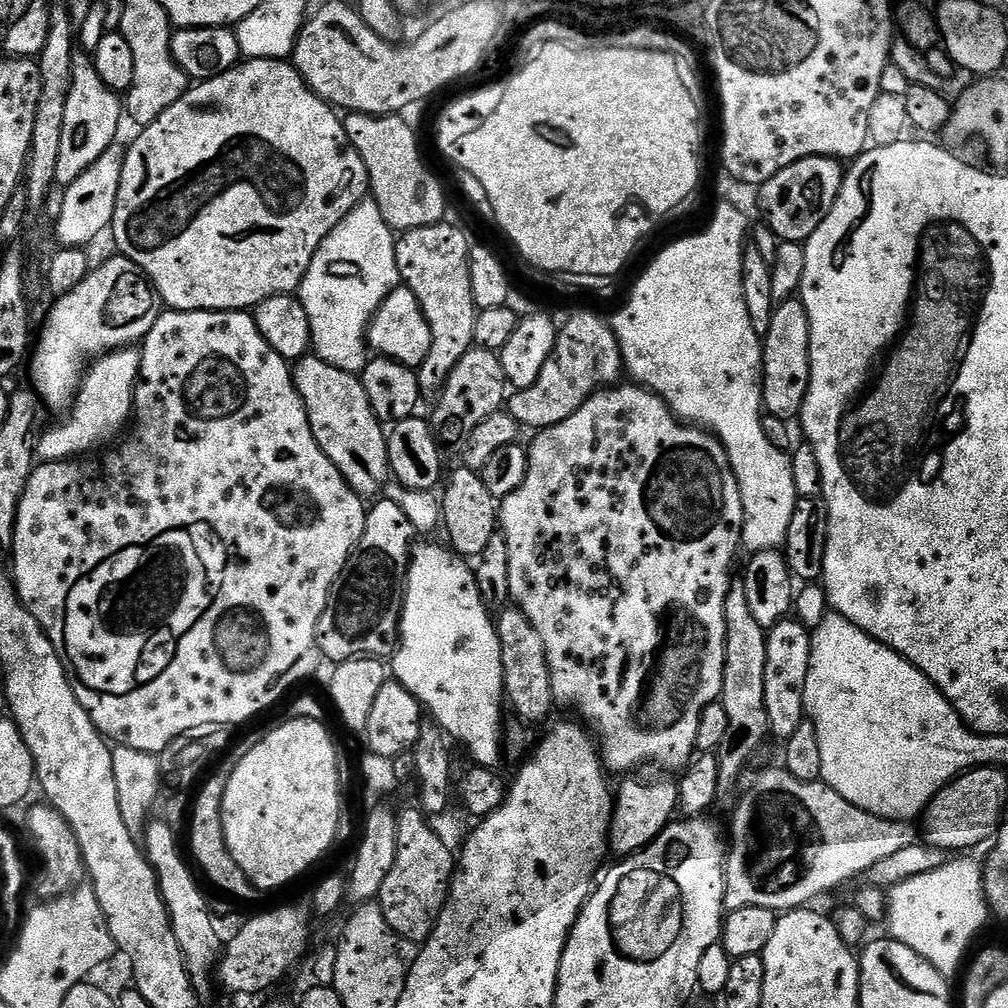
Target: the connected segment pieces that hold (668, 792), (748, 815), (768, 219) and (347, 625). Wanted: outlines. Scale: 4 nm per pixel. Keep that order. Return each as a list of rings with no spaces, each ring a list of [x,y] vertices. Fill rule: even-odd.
[[[624,778],[621,780],[624,780],[620,784],[620,789],[617,787],[614,792],[614,803],[612,806],[612,827],[608,829],[608,843],[607,847],[609,849],[612,848],[614,851],[617,852],[617,857],[623,858],[625,856],[630,856],[634,852],[640,852],[644,847],[646,847],[648,844],[652,843],[653,840],[656,840],[658,837],[660,837],[660,831],[663,830],[663,828],[667,828],[670,821],[677,815],[678,812],[678,803],[677,803],[677,793],[678,793],[678,784],[675,779],[672,780],[628,780],[632,778]]]
[[[780,766],[768,768],[753,782],[752,789],[737,802],[736,809],[732,812],[732,829],[726,832],[730,845],[727,847],[724,857],[724,907],[728,912],[733,912],[750,906],[762,906],[771,912],[783,914],[791,912],[793,908],[811,905],[813,903],[811,900],[816,900],[819,896],[834,891],[839,884],[844,884],[847,880],[854,879],[855,876],[863,877],[874,865],[882,862],[882,858],[890,858],[890,854],[894,854],[898,850],[906,850],[906,846],[913,843],[914,840],[912,826],[911,823],[903,820],[888,820],[885,816],[875,816],[872,812],[862,810],[858,806],[846,802],[846,798],[842,798],[833,788],[829,788],[823,782],[798,780]]]
[[[811,156],[786,166],[786,170],[774,174],[774,178],[759,185],[760,212],[764,215],[762,220],[777,241],[800,244],[812,237],[822,218],[826,218],[834,206],[844,181],[844,173],[841,161]]]
[[[390,498],[377,499],[376,505],[367,509],[366,526],[362,530],[362,538],[356,541],[344,568],[336,581],[332,583],[332,591],[328,593],[328,601],[320,615],[316,627],[316,647],[319,655],[324,655],[331,662],[354,660],[357,658],[391,657],[400,635],[400,605],[402,603],[402,573],[410,558],[408,543],[414,537],[414,529],[410,518]]]

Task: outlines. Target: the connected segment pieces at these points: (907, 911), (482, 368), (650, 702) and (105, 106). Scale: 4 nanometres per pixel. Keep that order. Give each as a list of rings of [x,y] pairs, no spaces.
[[[948,871],[918,874],[918,878],[910,878],[891,888],[886,896],[886,925],[888,924],[887,935],[891,939],[910,946],[910,950],[930,961],[945,978],[952,978],[956,967],[965,963],[969,955],[968,943],[979,934],[980,927],[987,922],[990,909],[984,898],[983,881],[979,871]]]
[[[473,347],[471,352],[454,366],[454,370],[448,376],[448,381],[438,393],[440,401],[436,409],[430,415],[432,432],[437,441],[445,444],[459,445],[467,437],[482,418],[490,418],[490,414],[501,411],[506,404],[506,381],[502,362],[499,355],[491,348]]]
[[[620,382],[620,383],[617,383],[617,384],[616,384],[616,385],[615,385],[615,386],[609,386],[609,387],[606,387],[606,388],[602,388],[602,389],[599,389],[599,390],[597,390],[597,391],[595,391],[595,392],[593,392],[593,394],[592,394],[592,396],[591,396],[591,397],[589,397],[589,399],[588,399],[588,400],[587,400],[587,401],[585,401],[585,403],[584,403],[584,404],[583,404],[583,405],[581,405],[581,407],[580,407],[580,408],[579,408],[579,409],[578,409],[578,410],[574,410],[574,412],[573,412],[573,413],[572,413],[572,414],[570,414],[570,416],[569,416],[569,417],[568,417],[568,418],[566,418],[566,419],[565,419],[565,420],[563,420],[563,421],[562,421],[562,422],[558,422],[558,423],[557,423],[557,424],[555,424],[555,425],[554,425],[554,426],[550,426],[550,427],[549,427],[549,428],[542,428],[542,429],[539,429],[539,431],[537,431],[537,432],[536,432],[536,433],[535,433],[535,435],[533,435],[533,436],[536,436],[536,437],[534,437],[534,438],[533,438],[533,440],[532,440],[532,445],[530,445],[530,446],[529,446],[529,445],[527,445],[527,448],[526,448],[526,455],[527,455],[527,457],[528,457],[528,465],[527,465],[527,466],[526,466],[526,472],[525,472],[525,474],[524,474],[524,480],[523,480],[523,481],[521,481],[521,483],[520,483],[520,484],[519,484],[519,485],[518,485],[518,487],[516,487],[516,488],[515,488],[515,489],[514,489],[514,491],[513,491],[513,492],[511,492],[511,493],[510,493],[510,495],[508,495],[508,496],[506,496],[506,497],[503,497],[503,499],[501,499],[501,500],[500,500],[500,501],[499,501],[499,504],[498,504],[498,528],[499,528],[499,531],[500,531],[500,532],[501,532],[501,533],[502,533],[502,537],[503,537],[503,538],[504,538],[504,540],[505,540],[505,546],[506,546],[506,550],[507,550],[507,551],[508,551],[508,564],[509,564],[509,588],[508,588],[508,596],[509,596],[509,597],[510,597],[510,600],[511,600],[511,603],[512,603],[512,604],[513,604],[513,605],[515,605],[515,607],[517,607],[517,608],[519,608],[519,609],[520,609],[520,611],[521,611],[521,612],[524,612],[524,614],[525,614],[525,616],[526,616],[526,618],[527,618],[527,619],[528,619],[528,621],[530,621],[530,623],[532,623],[532,626],[533,626],[533,628],[534,628],[534,630],[536,630],[536,631],[537,631],[537,632],[538,632],[538,638],[540,638],[540,639],[541,639],[541,640],[542,640],[542,647],[544,647],[544,654],[545,654],[545,658],[546,658],[546,662],[547,662],[547,663],[548,663],[548,674],[549,674],[549,682],[550,682],[550,686],[551,686],[551,687],[552,687],[552,698],[553,698],[553,701],[555,701],[555,703],[556,703],[556,704],[557,704],[557,705],[560,705],[560,704],[565,704],[565,706],[566,706],[566,707],[568,707],[568,708],[577,708],[577,710],[578,710],[578,711],[580,711],[580,712],[584,712],[584,720],[585,720],[585,721],[584,721],[584,720],[583,720],[583,723],[584,723],[584,724],[585,724],[585,725],[587,725],[587,727],[588,727],[588,728],[589,728],[589,729],[592,729],[592,728],[596,728],[596,732],[595,732],[595,731],[594,731],[594,736],[595,736],[595,739],[596,739],[596,740],[597,740],[597,741],[598,741],[598,755],[599,755],[599,757],[600,757],[600,759],[601,759],[601,761],[602,761],[602,763],[603,763],[603,765],[604,765],[604,767],[605,767],[605,769],[607,769],[607,771],[608,771],[608,772],[609,772],[609,773],[612,773],[612,772],[624,772],[624,773],[620,773],[620,774],[628,774],[628,773],[631,773],[631,772],[628,772],[628,771],[630,771],[630,770],[631,770],[631,768],[636,768],[636,767],[638,767],[638,766],[639,766],[639,764],[657,764],[657,766],[658,766],[658,767],[660,767],[660,768],[680,768],[680,767],[681,767],[681,768],[680,768],[680,769],[683,769],[683,768],[684,768],[684,767],[685,767],[685,765],[687,765],[687,764],[688,764],[688,763],[689,763],[689,761],[691,761],[691,760],[692,760],[692,759],[693,759],[693,757],[692,757],[692,758],[691,758],[691,756],[694,756],[694,749],[695,749],[695,747],[696,747],[696,735],[697,735],[697,734],[698,734],[698,722],[699,722],[699,721],[700,721],[700,716],[701,716],[701,714],[703,714],[703,713],[704,713],[704,711],[705,711],[705,710],[706,710],[706,706],[710,706],[710,705],[711,705],[711,704],[715,704],[715,703],[717,703],[717,701],[719,701],[719,699],[720,699],[720,691],[721,691],[721,690],[722,690],[722,678],[723,678],[723,677],[724,677],[724,638],[725,638],[725,632],[726,632],[726,626],[725,626],[725,622],[724,622],[724,602],[725,602],[725,600],[726,600],[726,598],[727,598],[727,597],[728,597],[728,590],[729,590],[729,587],[730,587],[730,585],[731,585],[731,584],[732,584],[732,583],[733,583],[733,580],[732,580],[732,572],[731,572],[731,568],[732,568],[732,559],[734,559],[734,558],[735,558],[735,556],[736,556],[736,544],[737,544],[737,548],[738,548],[738,545],[739,545],[739,544],[740,544],[740,543],[741,543],[741,538],[740,538],[740,526],[741,526],[741,524],[743,524],[743,523],[744,523],[744,507],[743,507],[743,506],[742,506],[742,498],[741,498],[741,497],[740,497],[740,491],[739,491],[739,490],[738,490],[738,486],[737,486],[737,485],[736,485],[736,479],[735,479],[735,478],[733,478],[733,477],[732,477],[732,474],[731,474],[731,471],[729,471],[729,469],[728,469],[728,468],[727,468],[727,467],[726,467],[726,464],[725,464],[725,461],[724,461],[724,460],[723,460],[723,459],[722,459],[722,456],[721,456],[721,453],[720,453],[720,452],[719,452],[719,448],[720,448],[720,447],[719,447],[719,441],[718,441],[718,440],[717,440],[717,439],[716,439],[716,437],[715,437],[715,436],[713,436],[713,435],[711,435],[711,434],[709,434],[709,433],[707,433],[707,432],[705,432],[705,431],[703,431],[703,430],[701,430],[701,429],[699,429],[699,428],[697,428],[697,427],[695,427],[695,426],[689,426],[689,425],[687,425],[687,424],[685,424],[685,423],[683,423],[683,422],[681,422],[681,421],[679,421],[679,420],[677,420],[677,419],[676,419],[676,417],[675,417],[675,416],[673,416],[673,414],[672,414],[672,412],[671,412],[671,411],[670,411],[670,409],[668,409],[668,407],[666,407],[666,405],[665,405],[665,404],[664,404],[664,402],[663,402],[663,400],[661,400],[661,399],[660,399],[660,397],[659,397],[659,396],[657,396],[657,395],[656,395],[656,393],[655,393],[655,392],[649,392],[649,391],[648,391],[648,389],[647,389],[647,388],[645,388],[645,387],[643,387],[643,386],[641,386],[641,385],[639,385],[639,384],[637,384],[637,383],[635,383],[635,382],[627,382],[627,383],[628,383],[628,384],[624,384],[624,383],[625,383],[625,382]]]
[[[83,50],[73,51],[70,84],[62,116],[62,134],[58,142],[58,165],[55,167],[56,184],[59,187],[71,185],[105,150],[113,147],[113,138],[123,116],[124,108],[119,95],[98,78],[91,55]]]

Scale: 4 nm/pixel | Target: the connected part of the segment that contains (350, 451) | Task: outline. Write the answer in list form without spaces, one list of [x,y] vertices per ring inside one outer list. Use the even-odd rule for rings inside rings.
[[[315,354],[301,356],[299,360],[291,365],[292,382],[296,387],[304,410],[308,415],[310,430],[318,442],[318,446],[338,466],[342,478],[347,484],[359,494],[361,498],[375,497],[384,479],[389,479],[390,471],[387,456],[387,435],[385,425],[374,414],[370,402],[366,398],[363,379],[359,375],[342,370],[338,366],[330,366],[325,360],[321,360]]]

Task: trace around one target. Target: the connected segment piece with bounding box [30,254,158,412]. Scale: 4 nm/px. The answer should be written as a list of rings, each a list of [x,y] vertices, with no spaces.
[[[113,254],[97,268],[95,265],[73,289],[53,300],[56,301],[44,320],[40,341],[37,344],[35,341],[31,349],[30,360],[32,356],[35,395],[42,404],[44,399],[46,407],[60,412],[63,408],[64,411],[71,409],[89,361],[109,350],[119,350],[143,341],[152,329],[158,297],[148,277],[133,260]]]

